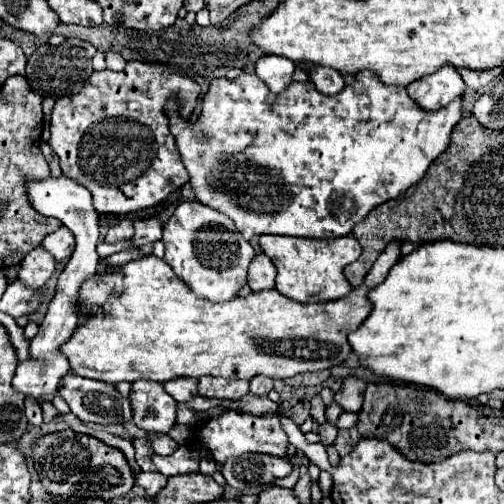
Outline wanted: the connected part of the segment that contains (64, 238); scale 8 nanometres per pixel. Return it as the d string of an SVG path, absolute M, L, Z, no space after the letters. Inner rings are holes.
M56 229L54 233L50 233L46 239L44 239L44 249L50 251L56 261L62 261L62 259L68 259L74 251L74 237L72 237L72 231L70 229Z

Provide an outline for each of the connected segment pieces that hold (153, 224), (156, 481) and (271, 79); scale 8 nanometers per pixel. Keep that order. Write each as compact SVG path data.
M152 217L152 219L142 219L142 221L136 221L134 223L134 247L142 247L142 245L150 245L154 241L160 241L162 239L162 223L158 217Z
M154 471L154 473L140 473L138 475L138 483L144 487L146 497L154 499L164 489L166 477L162 473L158 473L158 471Z
M264 55L256 63L256 75L268 85L272 93L282 93L290 85L292 73L294 73L294 63L288 61L286 57Z

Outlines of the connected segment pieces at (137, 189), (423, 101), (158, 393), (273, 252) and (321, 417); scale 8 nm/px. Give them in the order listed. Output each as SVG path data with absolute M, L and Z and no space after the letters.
M130 61L124 71L96 71L90 75L84 89L76 95L58 97L52 109L50 119L50 147L60 157L60 167L66 177L80 181L92 193L94 207L98 213L114 213L124 215L132 211L140 211L146 207L158 205L166 199L174 189L180 189L188 179L188 171L180 159L176 149L176 139L168 129L168 119L164 115L164 103L170 95L178 95L182 101L182 119L188 121L192 111L198 105L202 89L200 85L184 75L162 71L156 65Z
M442 65L436 73L412 81L406 91L426 111L436 111L448 105L452 99L464 95L464 81L452 65Z
M134 381L130 387L130 407L136 427L148 433L168 433L174 427L176 401L172 401L156 381Z
M262 235L262 251L274 261L278 269L276 291L288 299L300 303L316 303L328 299L340 299L352 291L352 285L344 277L344 267L360 257L360 245L352 235L340 239L302 239L302 237L284 237L284 235Z
M314 395L312 397L312 411L310 411L310 415L312 415L312 419L316 421L316 423L324 423L326 421L326 405L324 405L324 401L320 399L320 395Z

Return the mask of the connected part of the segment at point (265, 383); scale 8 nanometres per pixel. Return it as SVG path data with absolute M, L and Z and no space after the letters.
M252 377L250 379L250 393L254 395L268 395L274 389L274 381L270 377Z

